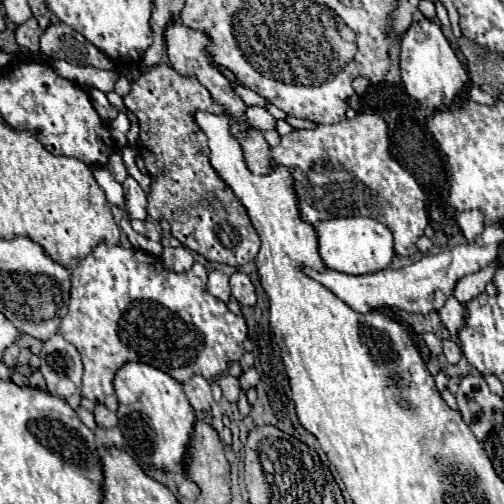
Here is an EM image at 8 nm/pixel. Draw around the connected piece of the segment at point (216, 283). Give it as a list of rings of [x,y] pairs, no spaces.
[[[220,270],[210,272],[208,276],[208,292],[212,292],[212,296],[228,302],[230,298],[230,284],[228,284],[228,276]]]

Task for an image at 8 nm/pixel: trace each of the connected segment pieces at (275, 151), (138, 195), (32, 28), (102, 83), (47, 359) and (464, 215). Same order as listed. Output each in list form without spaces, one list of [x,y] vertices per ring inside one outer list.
[[[358,114],[352,120],[328,126],[320,124],[314,130],[294,130],[272,148],[270,158],[290,168],[302,220],[316,224],[328,220],[328,214],[332,218],[384,218],[380,222],[392,230],[396,254],[414,256],[418,252],[416,240],[428,224],[424,192],[408,170],[390,156],[388,128],[378,114]]]
[[[128,176],[126,182],[122,184],[124,192],[126,192],[126,214],[130,220],[146,220],[146,194],[140,188],[140,184]]]
[[[30,18],[30,20],[26,20],[24,24],[20,24],[16,28],[16,42],[18,42],[18,46],[22,50],[38,54],[38,50],[40,50],[40,46],[38,46],[40,34],[42,34],[42,30],[40,30],[36,18]]]
[[[56,60],[52,64],[54,72],[60,74],[62,78],[70,80],[70,82],[76,82],[80,86],[90,86],[90,88],[98,88],[102,90],[104,94],[112,92],[114,90],[114,82],[118,78],[116,72],[108,72],[108,70],[98,70],[98,68],[92,68],[92,66],[72,66],[64,60]]]
[[[56,334],[44,342],[44,348],[38,356],[42,358],[40,372],[48,384],[48,392],[56,394],[58,384],[62,380],[70,380],[76,386],[76,392],[74,392],[72,400],[68,398],[68,402],[72,402],[72,406],[76,408],[78,398],[80,398],[78,390],[80,390],[80,382],[82,382],[82,360],[80,360],[80,354],[76,352],[76,348],[72,344],[68,344],[60,334]]]
[[[482,210],[458,212],[456,220],[458,220],[458,226],[462,228],[466,240],[476,240],[476,232],[480,232],[480,228],[484,224],[484,212]]]

